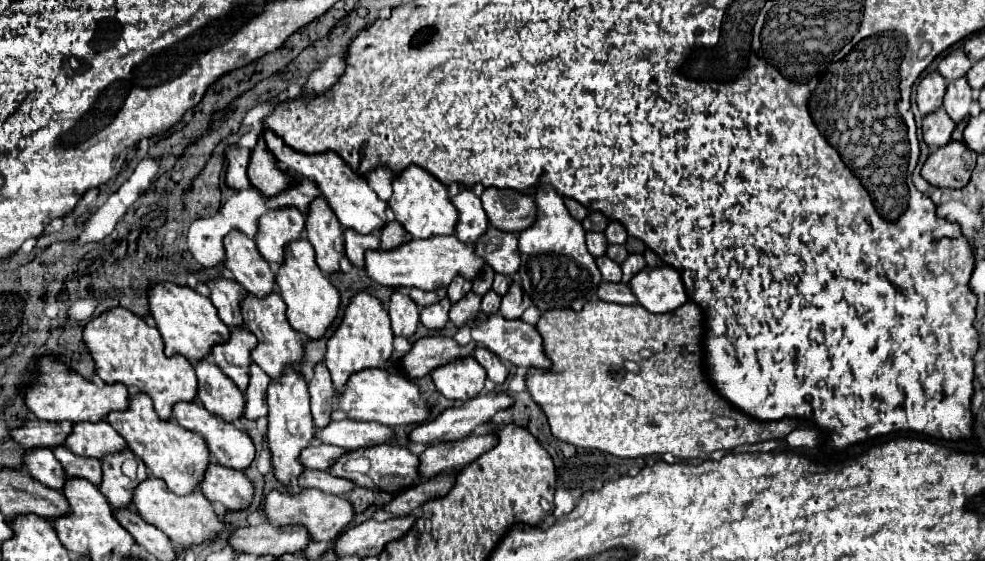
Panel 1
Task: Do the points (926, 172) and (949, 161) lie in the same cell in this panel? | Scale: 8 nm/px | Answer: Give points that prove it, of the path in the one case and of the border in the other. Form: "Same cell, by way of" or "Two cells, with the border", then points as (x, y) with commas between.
Same cell, by way of (929, 174)

